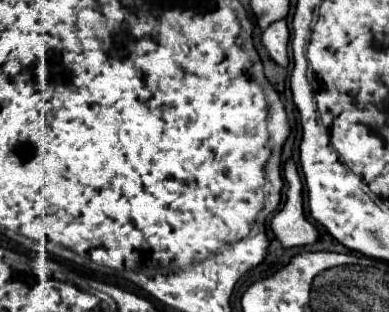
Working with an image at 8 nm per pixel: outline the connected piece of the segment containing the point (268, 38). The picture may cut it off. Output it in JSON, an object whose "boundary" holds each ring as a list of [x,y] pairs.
{"boundary":[[[284,19],[272,23],[262,35],[262,43],[266,51],[280,67],[288,67],[288,39],[290,39],[290,31]]]}

